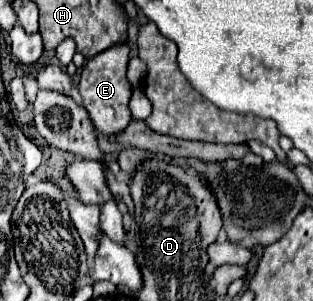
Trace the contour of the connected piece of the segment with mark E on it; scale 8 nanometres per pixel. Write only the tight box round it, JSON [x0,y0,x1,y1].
[79,44,131,136]

